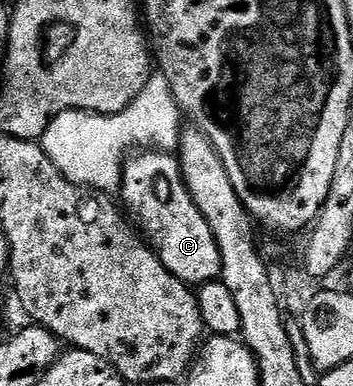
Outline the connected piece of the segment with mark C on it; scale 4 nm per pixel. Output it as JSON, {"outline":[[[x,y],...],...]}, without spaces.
{"outline":[[[155,150],[137,151],[124,165],[123,192],[127,211],[134,220],[136,215],[135,223],[158,253],[162,266],[166,266],[174,278],[189,286],[220,280],[222,254],[218,242],[198,206],[194,206],[194,198],[188,192],[175,155]]]}

